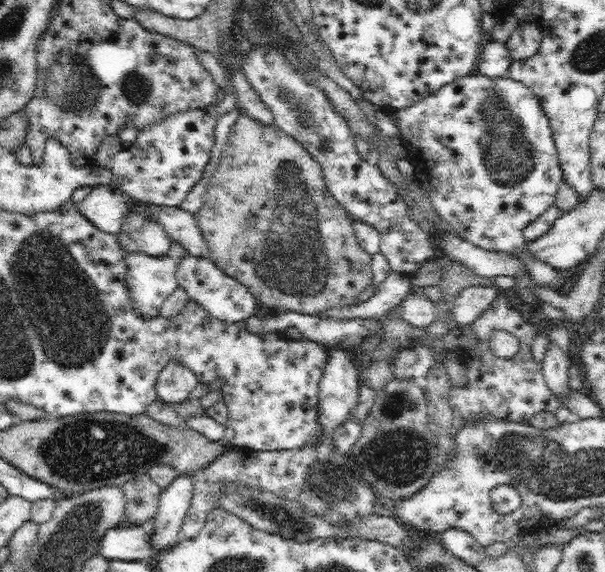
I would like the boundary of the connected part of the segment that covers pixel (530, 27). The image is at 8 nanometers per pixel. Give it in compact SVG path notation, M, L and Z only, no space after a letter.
M531 21L517 27L505 45L510 51L510 57L523 61L538 52L541 40L541 29L536 21Z

